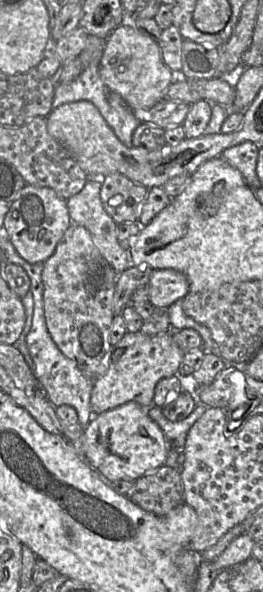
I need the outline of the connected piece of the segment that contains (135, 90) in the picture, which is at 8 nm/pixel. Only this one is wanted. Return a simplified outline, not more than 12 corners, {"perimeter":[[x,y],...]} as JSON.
{"perimeter":[[124,22],[100,77],[131,109],[166,99],[179,75],[159,43]]}

